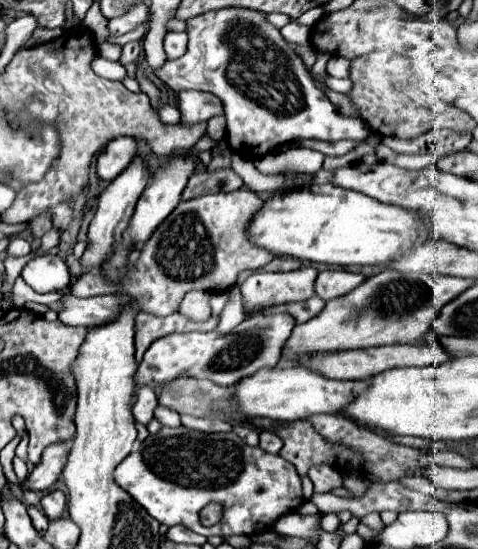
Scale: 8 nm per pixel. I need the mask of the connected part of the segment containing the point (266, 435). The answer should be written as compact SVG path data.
M263 430L261 436L259 436L259 446L261 446L265 452L273 452L273 454L277 454L277 452L281 450L283 442L281 442L281 438L279 438L277 434Z

